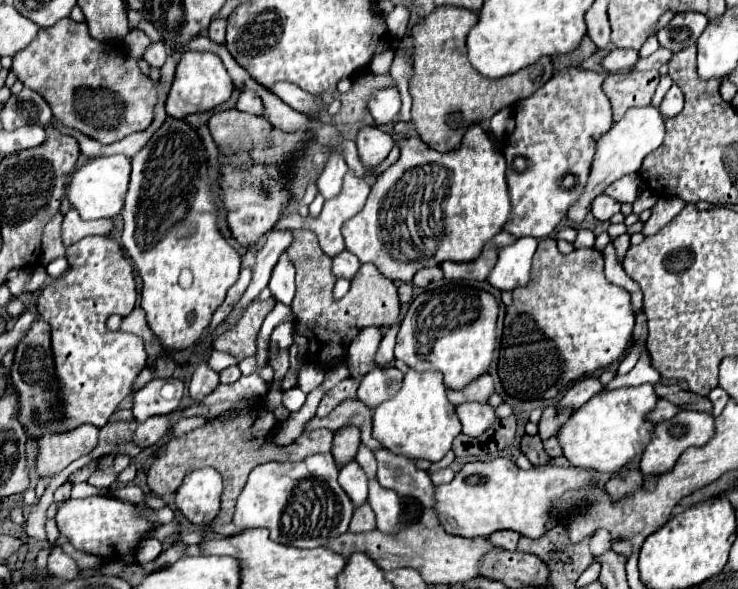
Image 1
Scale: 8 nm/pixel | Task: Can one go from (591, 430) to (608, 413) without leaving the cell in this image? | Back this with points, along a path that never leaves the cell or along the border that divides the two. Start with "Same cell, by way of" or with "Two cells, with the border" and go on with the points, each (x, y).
Same cell, by way of (603, 421)

